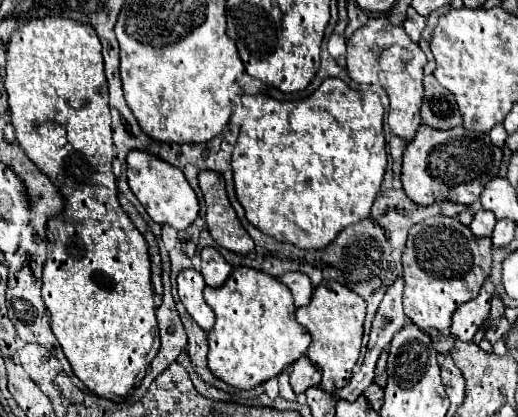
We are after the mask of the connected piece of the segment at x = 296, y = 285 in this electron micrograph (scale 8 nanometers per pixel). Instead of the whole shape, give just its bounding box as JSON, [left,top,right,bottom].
[281,273,313,307]

